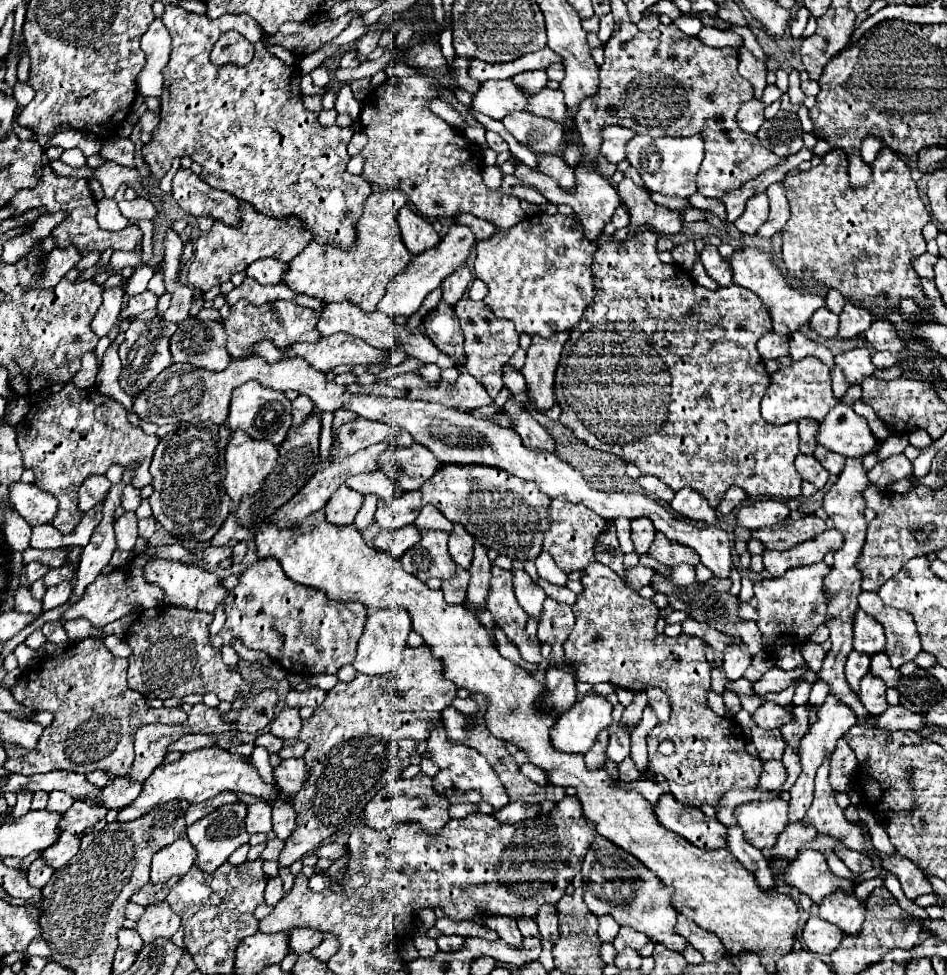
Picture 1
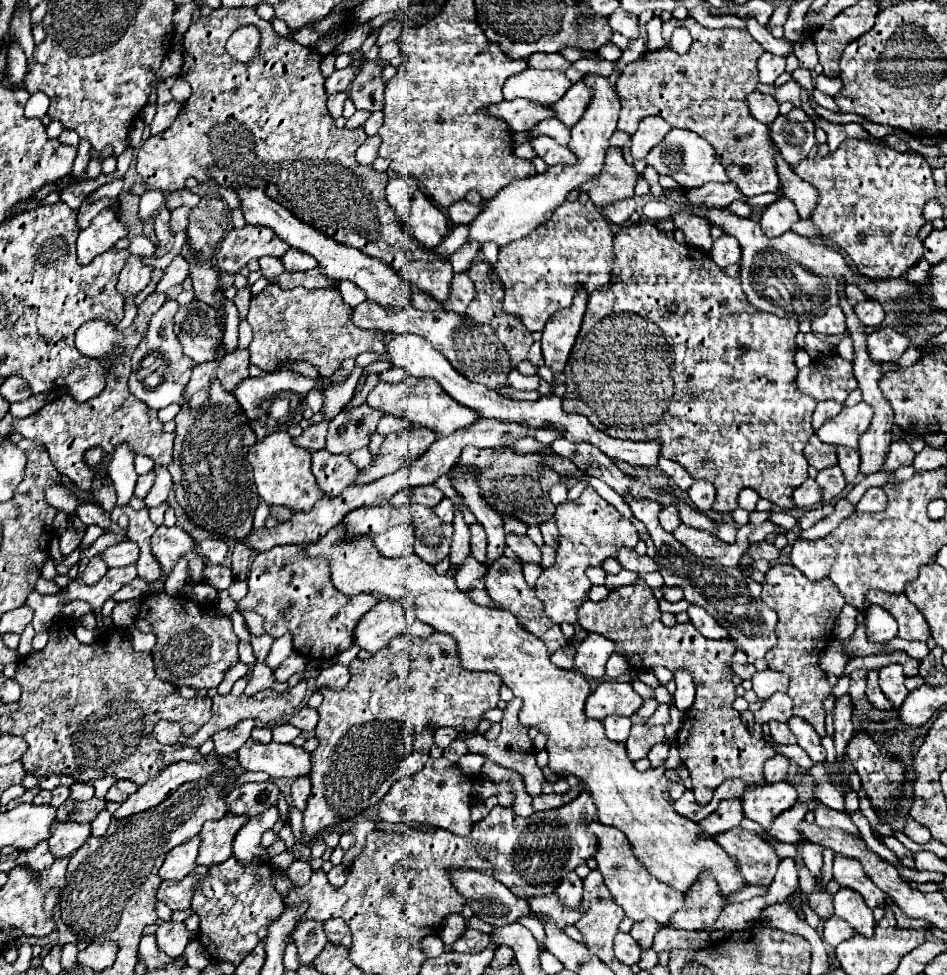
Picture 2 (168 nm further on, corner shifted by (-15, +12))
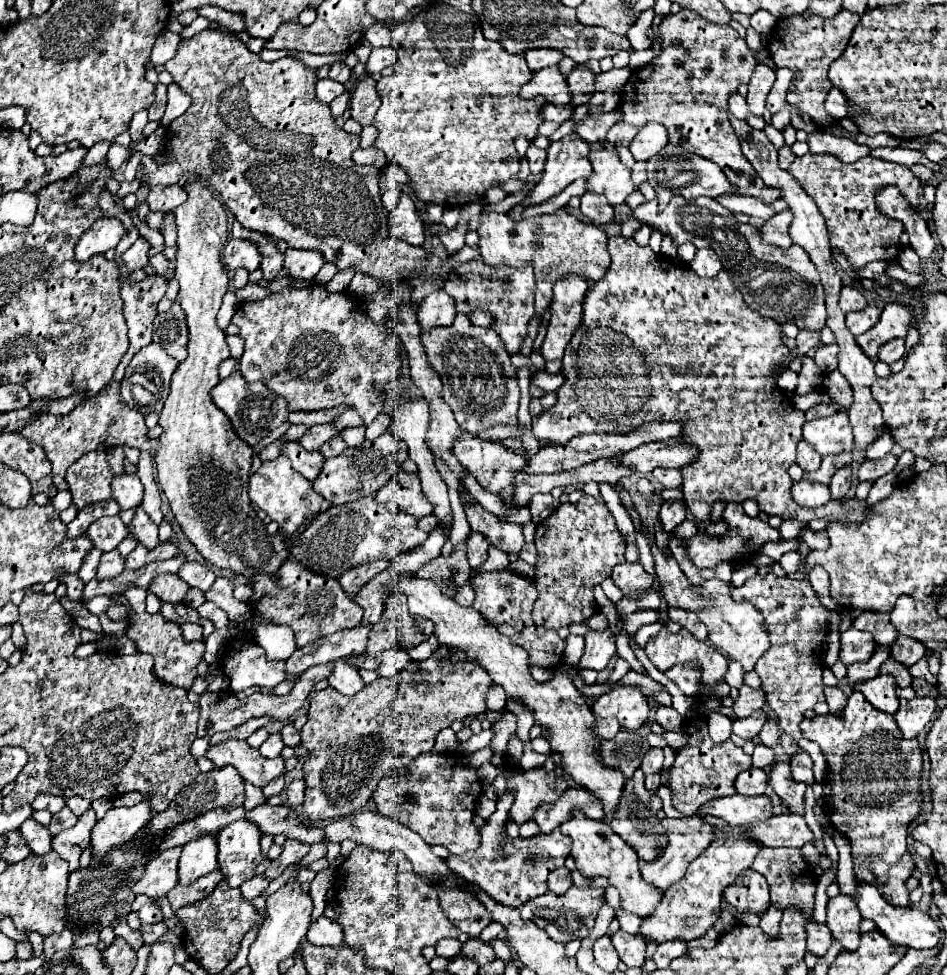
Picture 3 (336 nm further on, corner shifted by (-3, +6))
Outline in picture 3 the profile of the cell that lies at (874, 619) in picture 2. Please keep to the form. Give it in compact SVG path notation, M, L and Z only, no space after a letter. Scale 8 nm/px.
M854 627L840 633L840 661L848 667L852 663L864 663L872 657L876 643L866 631L856 631Z

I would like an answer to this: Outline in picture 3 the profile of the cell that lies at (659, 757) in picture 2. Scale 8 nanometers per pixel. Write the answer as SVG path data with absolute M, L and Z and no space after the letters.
M650 749L644 759L640 769L648 775L648 773L660 773L662 771L662 763L664 763L664 751L662 749Z

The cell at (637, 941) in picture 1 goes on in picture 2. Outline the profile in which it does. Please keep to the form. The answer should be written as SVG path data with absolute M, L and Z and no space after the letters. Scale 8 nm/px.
M644 919L644 921L636 921L630 935L642 945L642 949L648 949L652 947L652 939L656 935L656 931L660 929L658 921L652 921L652 919Z

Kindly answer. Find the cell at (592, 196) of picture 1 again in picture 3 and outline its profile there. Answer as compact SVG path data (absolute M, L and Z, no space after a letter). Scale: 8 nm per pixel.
M591 150L589 159L593 171L588 179L588 191L604 195L612 205L624 203L626 197L636 191L630 179L630 169L622 165L616 151Z

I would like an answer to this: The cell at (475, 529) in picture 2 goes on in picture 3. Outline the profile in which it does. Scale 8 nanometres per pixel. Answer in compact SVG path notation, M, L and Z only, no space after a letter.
M472 533L468 537L468 545L466 545L466 555L468 555L468 563L478 569L486 559L488 559L488 549L490 549L490 543L484 535L480 533Z

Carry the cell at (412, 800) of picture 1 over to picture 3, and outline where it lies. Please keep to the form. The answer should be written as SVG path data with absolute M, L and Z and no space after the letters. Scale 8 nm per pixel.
M428 751L410 761L406 775L380 779L372 799L382 815L404 823L428 845L442 845L452 855L462 855L466 851L478 849L480 845L480 831L474 825L480 795L482 785L478 781L476 769L470 767L464 755Z

